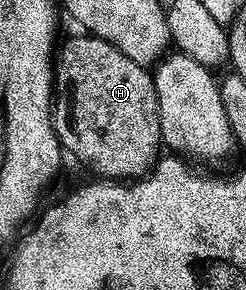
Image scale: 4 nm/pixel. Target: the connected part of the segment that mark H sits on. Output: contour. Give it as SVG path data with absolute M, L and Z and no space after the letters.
M93 35L61 42L56 57L54 130L67 154L79 157L102 179L145 177L163 148L158 100L151 70Z

